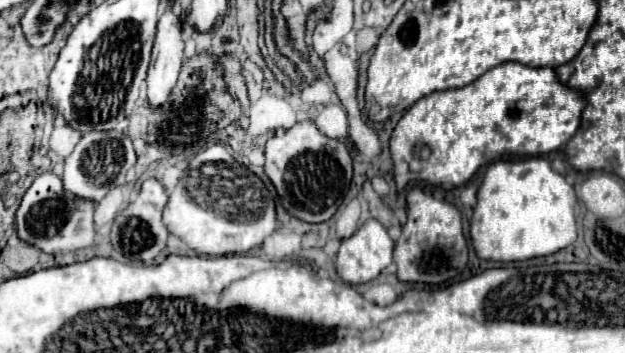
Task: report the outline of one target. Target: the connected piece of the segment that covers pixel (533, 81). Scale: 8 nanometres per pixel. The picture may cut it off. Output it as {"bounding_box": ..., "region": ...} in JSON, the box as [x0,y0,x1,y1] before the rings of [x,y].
{"bounding_box":[389,63,585,191],"region":[[[501,63],[461,89],[447,89],[425,95],[405,111],[389,139],[397,191],[413,181],[439,185],[441,189],[455,189],[471,181],[481,165],[497,161],[505,155],[545,155],[557,151],[579,129],[583,107],[585,101],[581,93],[563,87],[559,79],[555,79],[553,69],[533,69],[521,63]]]}

